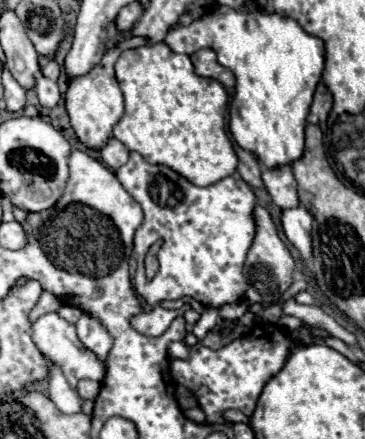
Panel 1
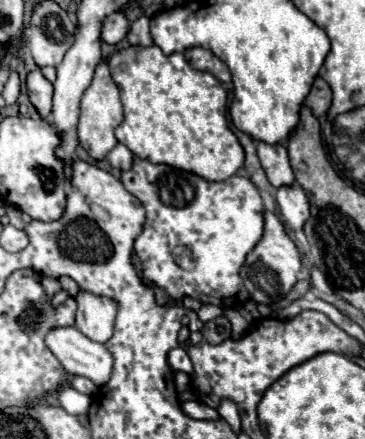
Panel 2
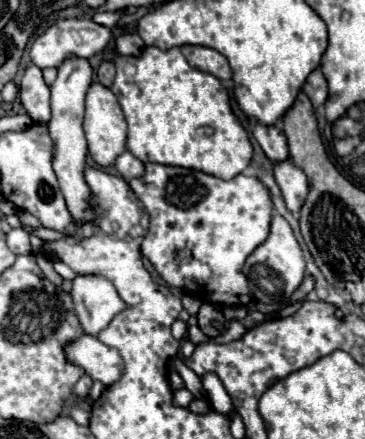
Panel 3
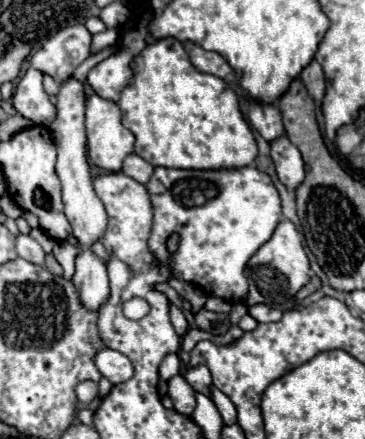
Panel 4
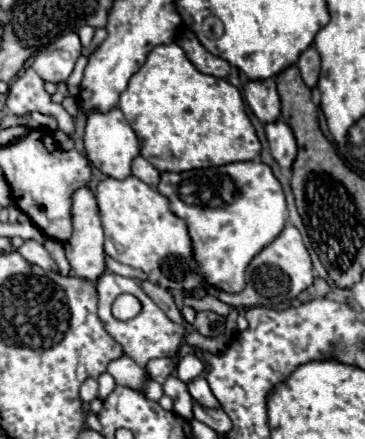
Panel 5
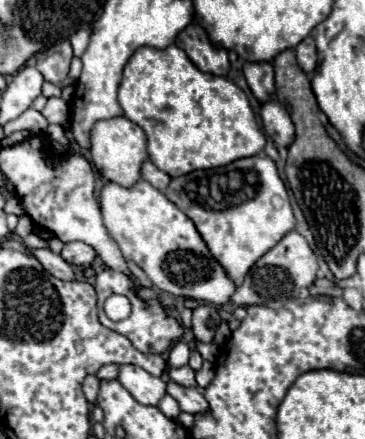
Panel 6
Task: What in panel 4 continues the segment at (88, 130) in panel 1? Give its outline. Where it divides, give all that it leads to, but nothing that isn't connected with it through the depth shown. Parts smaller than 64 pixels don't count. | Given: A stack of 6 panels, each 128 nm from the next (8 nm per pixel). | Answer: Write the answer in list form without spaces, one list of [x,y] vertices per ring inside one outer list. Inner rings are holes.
[[[92,94],[86,102],[86,134],[88,134],[88,156],[90,160],[108,172],[120,172],[124,156],[134,152],[134,134],[122,126],[122,112],[116,102],[104,100]]]

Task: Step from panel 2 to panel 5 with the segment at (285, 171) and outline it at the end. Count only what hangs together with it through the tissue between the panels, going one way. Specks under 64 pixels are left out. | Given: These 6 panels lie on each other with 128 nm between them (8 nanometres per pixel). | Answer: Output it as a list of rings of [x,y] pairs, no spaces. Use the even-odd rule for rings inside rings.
[[[274,78],[262,82],[246,82],[244,98],[262,124],[272,124],[280,118],[280,98]]]

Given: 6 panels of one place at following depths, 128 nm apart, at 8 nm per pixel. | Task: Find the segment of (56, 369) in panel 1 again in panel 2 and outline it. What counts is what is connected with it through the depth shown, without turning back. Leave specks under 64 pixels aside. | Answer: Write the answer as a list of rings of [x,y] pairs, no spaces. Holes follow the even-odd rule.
[[[70,384],[60,386],[60,388],[58,388],[58,396],[60,396],[60,406],[62,406],[66,412],[70,412],[70,414],[74,414],[74,416],[88,412],[90,396],[72,390]]]

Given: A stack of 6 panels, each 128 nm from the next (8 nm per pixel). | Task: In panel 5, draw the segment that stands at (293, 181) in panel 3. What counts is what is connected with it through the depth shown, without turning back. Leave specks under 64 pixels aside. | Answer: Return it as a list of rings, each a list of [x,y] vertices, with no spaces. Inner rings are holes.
[[[278,120],[274,124],[266,124],[266,136],[268,136],[272,158],[280,166],[292,170],[292,164],[296,160],[298,148],[296,148],[296,140],[294,140],[294,134],[288,128],[288,124],[282,122],[282,120]]]

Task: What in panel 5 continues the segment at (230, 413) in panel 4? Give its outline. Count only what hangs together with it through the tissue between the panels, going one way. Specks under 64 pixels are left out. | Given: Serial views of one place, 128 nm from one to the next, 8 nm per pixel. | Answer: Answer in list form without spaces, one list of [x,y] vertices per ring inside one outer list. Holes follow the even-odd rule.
[[[204,376],[196,378],[194,382],[188,384],[188,390],[192,394],[192,398],[198,402],[198,404],[204,404],[206,408],[220,408],[220,402],[216,400],[216,396],[212,396],[212,390],[208,388],[208,382]]]

